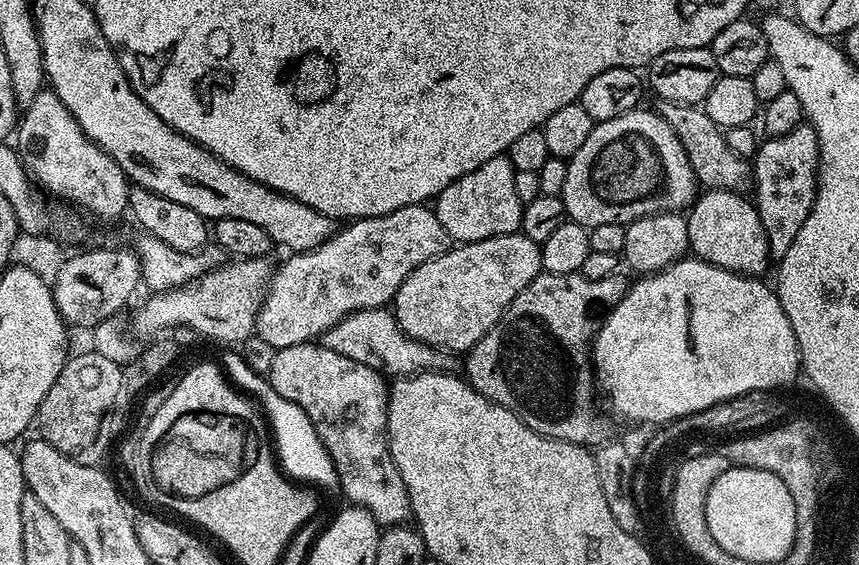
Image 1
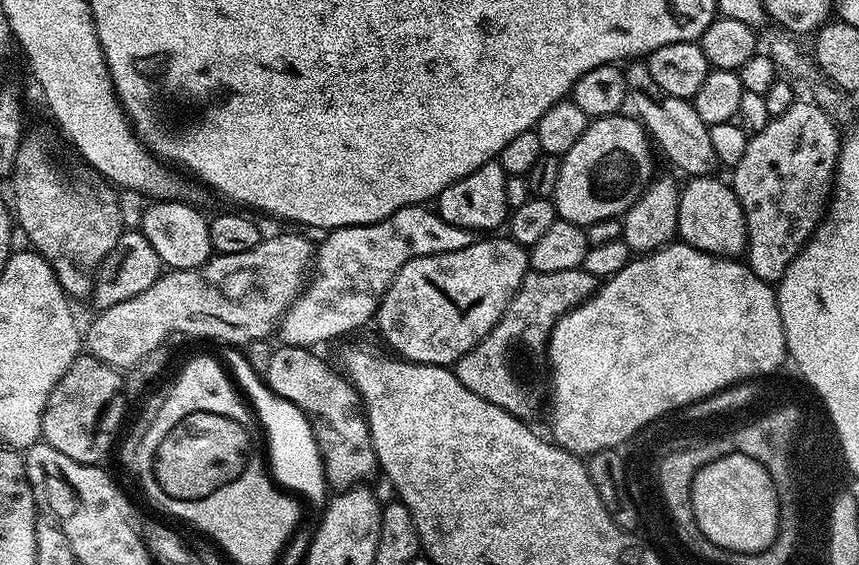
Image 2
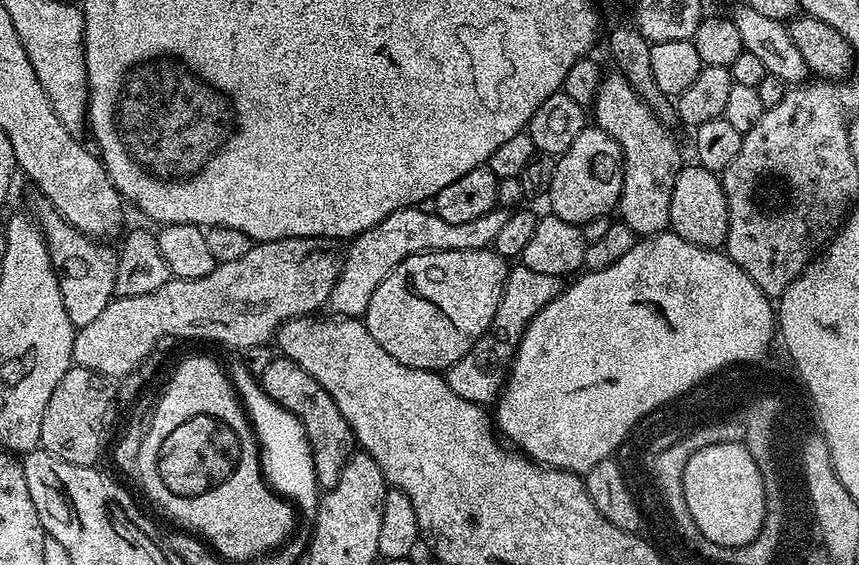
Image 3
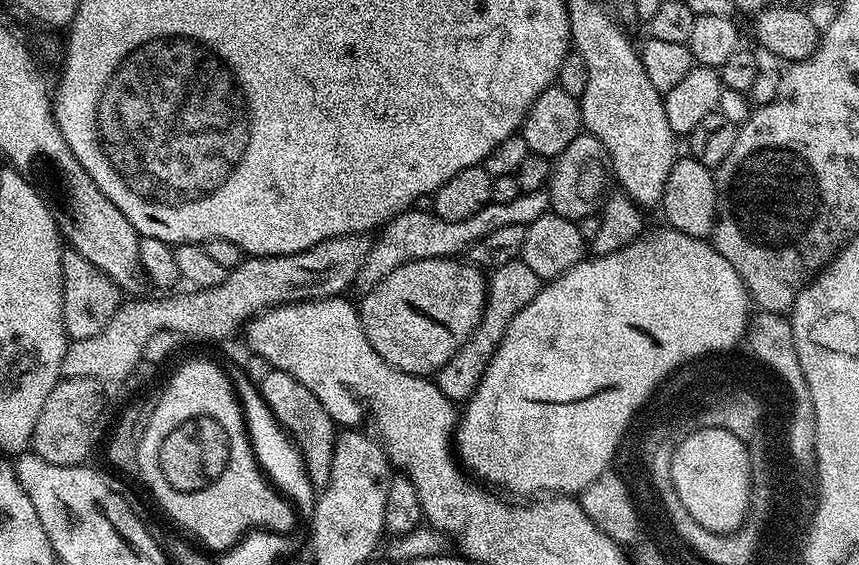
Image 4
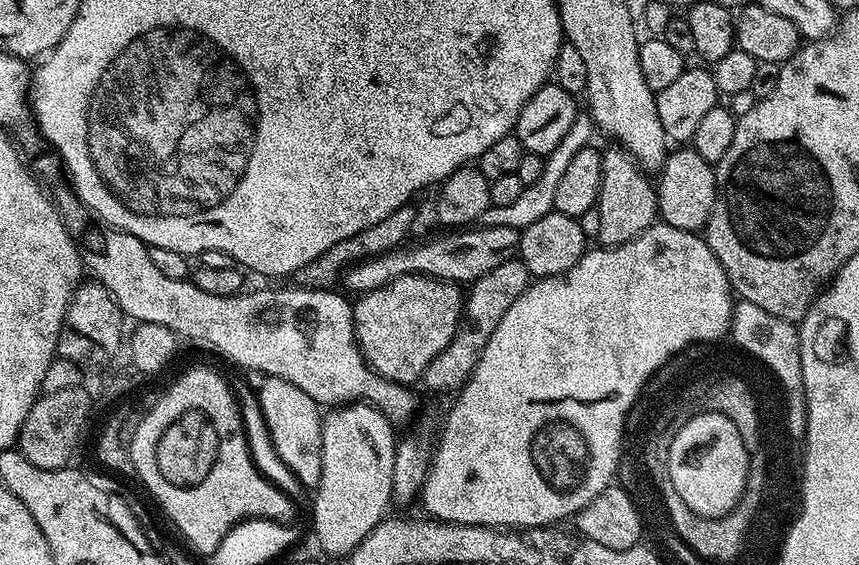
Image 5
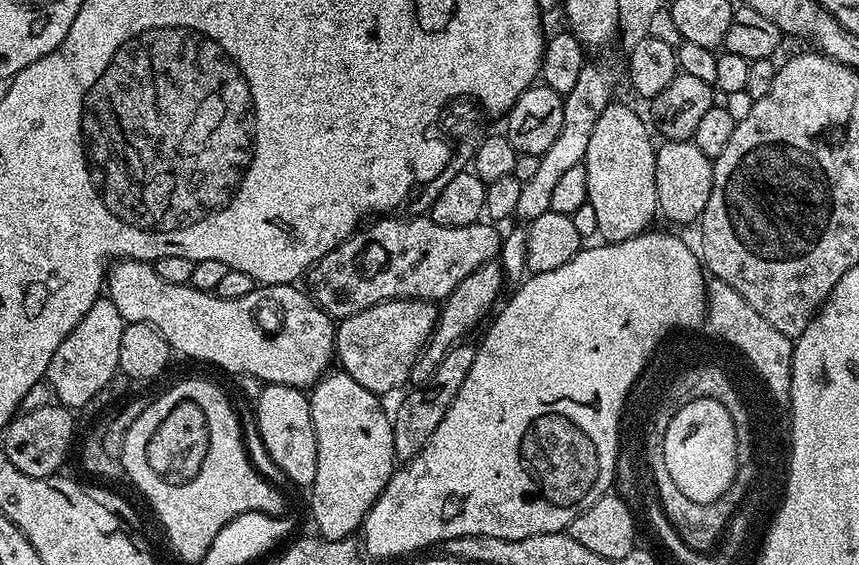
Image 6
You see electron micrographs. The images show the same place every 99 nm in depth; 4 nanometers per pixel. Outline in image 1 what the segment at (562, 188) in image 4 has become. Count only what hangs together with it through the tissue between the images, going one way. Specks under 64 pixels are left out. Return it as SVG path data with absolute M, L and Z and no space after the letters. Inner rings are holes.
M637 106L618 118L593 123L590 138L582 142L578 154L574 154L568 161L562 199L567 219L590 229L606 222L618 222L627 226L638 218L646 218L659 212L683 213L697 195L696 175L674 130L670 130L659 111L647 112L644 106Z

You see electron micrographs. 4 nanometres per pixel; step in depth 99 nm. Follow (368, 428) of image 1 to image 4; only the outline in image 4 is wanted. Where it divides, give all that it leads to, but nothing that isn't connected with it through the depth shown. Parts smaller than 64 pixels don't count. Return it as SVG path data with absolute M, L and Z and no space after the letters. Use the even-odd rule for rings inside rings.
M273 368L270 374L266 374L266 378L259 380L258 387L274 418L299 448L305 472L313 487L322 490L330 482L330 466L334 462L334 446L338 435L336 421L330 418L330 414L326 414L322 402L318 402L318 398L314 398L314 394L310 394L310 390L298 382L298 378L282 370Z

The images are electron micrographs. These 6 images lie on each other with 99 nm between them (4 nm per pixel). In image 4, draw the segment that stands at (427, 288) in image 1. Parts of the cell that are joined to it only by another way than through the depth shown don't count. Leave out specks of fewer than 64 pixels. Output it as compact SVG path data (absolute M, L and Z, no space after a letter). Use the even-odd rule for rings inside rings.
M460 258L412 260L398 266L394 274L386 274L374 290L363 293L358 311L370 346L390 366L406 374L431 377L470 338L482 318L487 297L485 273L471 262Z

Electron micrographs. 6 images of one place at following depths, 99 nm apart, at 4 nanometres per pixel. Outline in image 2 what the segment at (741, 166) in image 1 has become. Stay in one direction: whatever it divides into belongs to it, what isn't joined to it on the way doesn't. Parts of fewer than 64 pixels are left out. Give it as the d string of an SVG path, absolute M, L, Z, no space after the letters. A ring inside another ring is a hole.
M632 62L624 68L624 77L626 78L626 86L628 87L628 100L630 101L631 111L634 113L635 119L644 125L645 132L648 133L651 143L656 144L664 151L664 156L676 168L681 168L685 172L685 177L706 176L713 171L712 167L717 167L718 161L714 154L714 146L710 146L710 136L708 134L708 125L702 122L702 118L698 118L698 110L692 105L691 100L683 100L682 98L674 98L668 96L666 90L662 90L662 86L658 86L658 82L654 82L654 78L650 78L650 70L647 63Z

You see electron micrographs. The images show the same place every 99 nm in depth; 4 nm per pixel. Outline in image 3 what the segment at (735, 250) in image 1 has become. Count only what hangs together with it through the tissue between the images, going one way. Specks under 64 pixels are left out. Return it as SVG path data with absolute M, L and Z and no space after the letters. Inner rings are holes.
M695 162L685 163L670 194L670 228L691 244L719 249L728 236L728 203L721 177Z

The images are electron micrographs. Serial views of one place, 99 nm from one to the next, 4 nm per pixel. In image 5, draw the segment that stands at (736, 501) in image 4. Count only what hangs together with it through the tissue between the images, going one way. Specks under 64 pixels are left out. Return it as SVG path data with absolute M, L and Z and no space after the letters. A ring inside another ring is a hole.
M718 412L700 413L674 433L668 448L666 471L682 502L709 518L728 515L746 486L748 459L738 426Z

